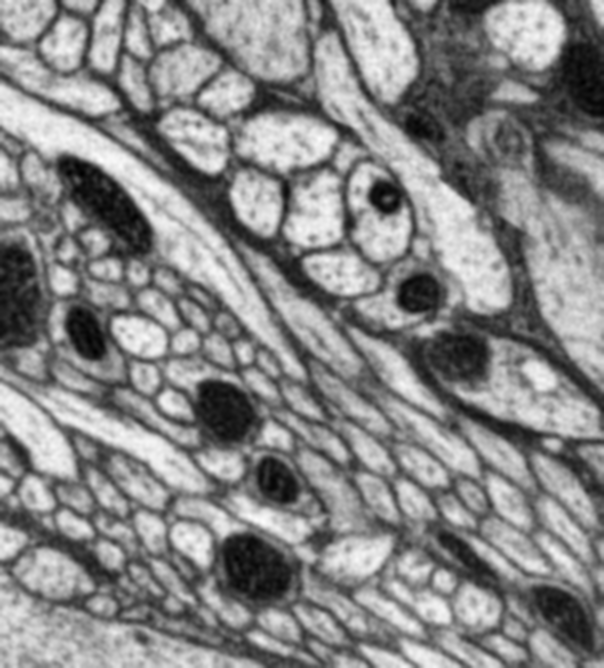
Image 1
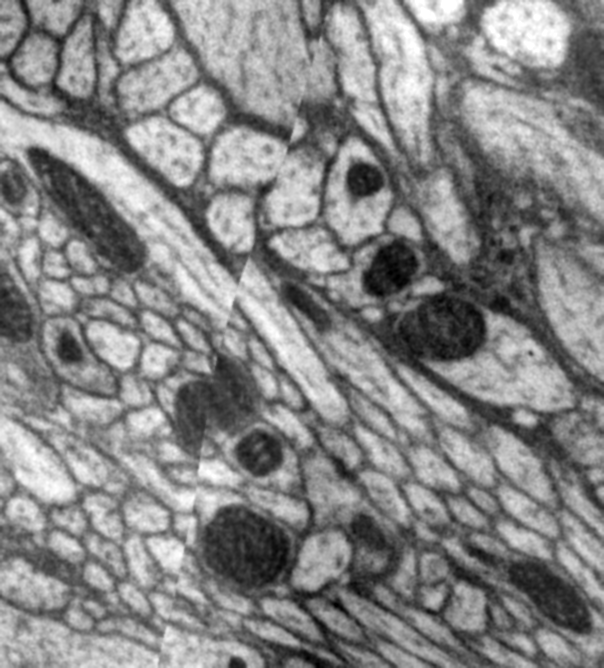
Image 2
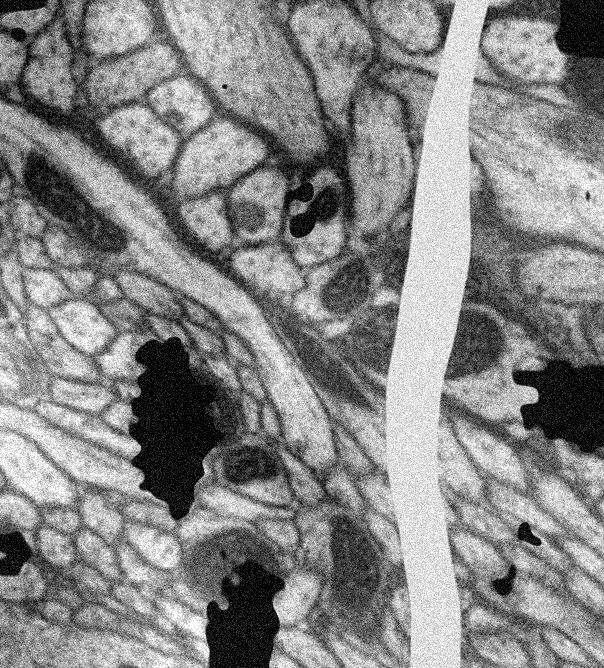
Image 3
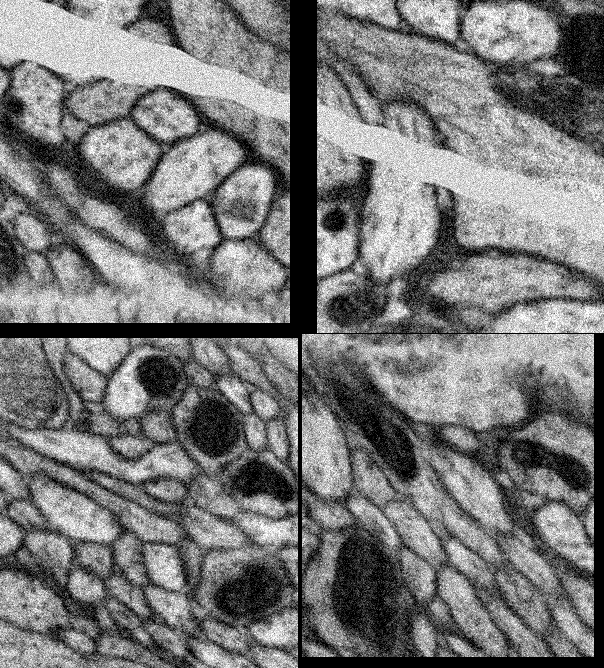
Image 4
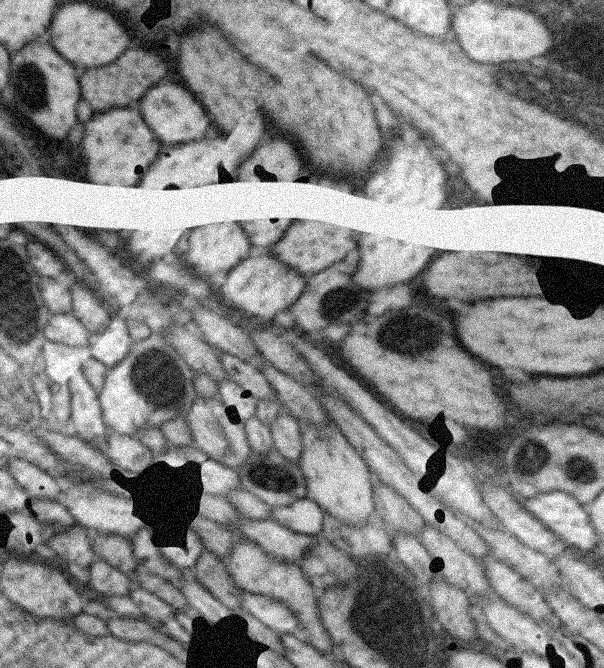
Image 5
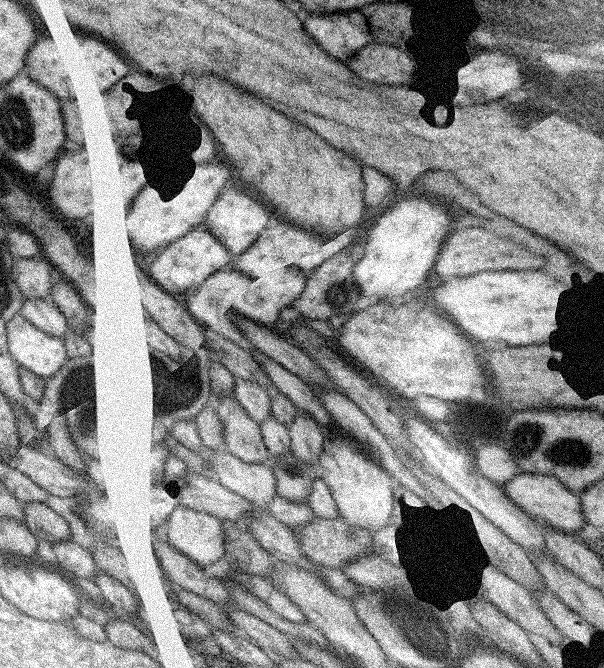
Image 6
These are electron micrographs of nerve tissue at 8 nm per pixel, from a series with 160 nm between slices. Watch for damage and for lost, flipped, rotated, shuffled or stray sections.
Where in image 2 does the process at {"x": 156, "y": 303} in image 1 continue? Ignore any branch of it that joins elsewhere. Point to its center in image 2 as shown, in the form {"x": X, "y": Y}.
{"x": 152, "y": 325}

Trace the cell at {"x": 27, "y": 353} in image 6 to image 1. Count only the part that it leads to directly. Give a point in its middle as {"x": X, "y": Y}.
{"x": 140, "y": 338}

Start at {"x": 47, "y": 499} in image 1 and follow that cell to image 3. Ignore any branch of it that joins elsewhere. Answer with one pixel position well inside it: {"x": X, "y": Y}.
{"x": 5, "y": 507}

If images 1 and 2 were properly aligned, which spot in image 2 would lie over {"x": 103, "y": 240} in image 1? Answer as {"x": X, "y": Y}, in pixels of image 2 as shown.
{"x": 84, "y": 244}

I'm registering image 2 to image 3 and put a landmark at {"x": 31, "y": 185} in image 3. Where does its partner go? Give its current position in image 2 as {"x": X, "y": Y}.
{"x": 55, "y": 201}

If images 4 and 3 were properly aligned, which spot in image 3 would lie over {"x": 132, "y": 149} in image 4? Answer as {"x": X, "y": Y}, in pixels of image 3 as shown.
{"x": 138, "y": 142}

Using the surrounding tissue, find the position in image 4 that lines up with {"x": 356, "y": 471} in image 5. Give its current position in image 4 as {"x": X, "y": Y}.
{"x": 339, "y": 470}

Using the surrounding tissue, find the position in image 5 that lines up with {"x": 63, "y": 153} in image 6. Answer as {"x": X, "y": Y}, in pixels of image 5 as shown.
{"x": 76, "y": 132}

